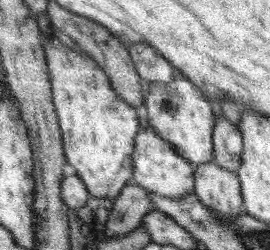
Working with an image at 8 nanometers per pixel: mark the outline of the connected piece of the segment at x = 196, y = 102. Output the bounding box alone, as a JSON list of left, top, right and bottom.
[144,72,216,165]

